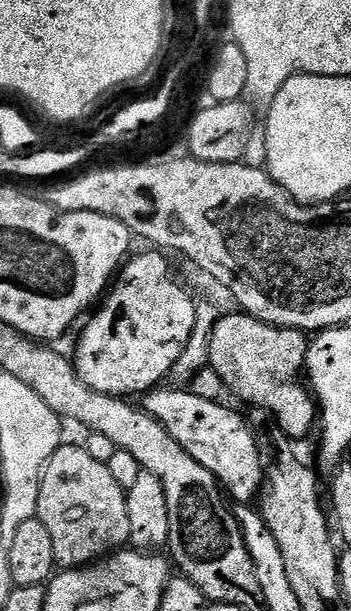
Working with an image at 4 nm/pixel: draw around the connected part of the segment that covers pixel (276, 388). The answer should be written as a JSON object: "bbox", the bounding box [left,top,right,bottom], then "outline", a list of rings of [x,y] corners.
{"bbox":[208,310,319,442],"outline":[[[234,310],[229,316],[223,317],[214,326],[210,334],[210,350],[208,367],[238,396],[257,408],[266,408],[274,416],[276,427],[281,428],[289,439],[299,442],[309,431],[314,431],[315,423],[319,418],[319,408],[311,395],[310,389],[304,383],[297,381],[297,375],[302,375],[309,340],[306,333],[297,328],[276,328],[274,324],[264,324],[256,320],[247,312]]]}

